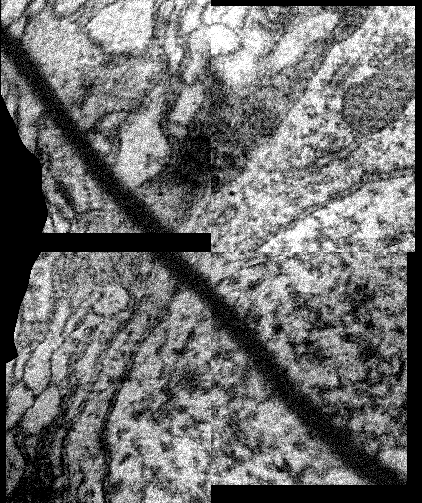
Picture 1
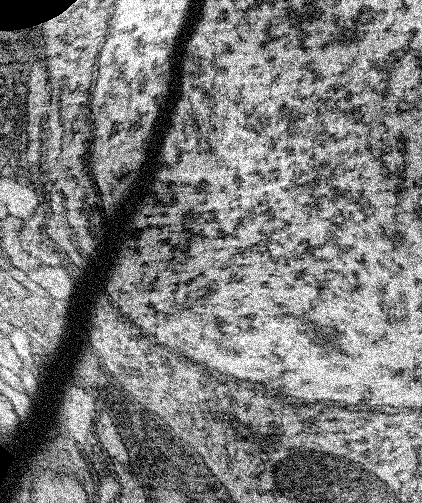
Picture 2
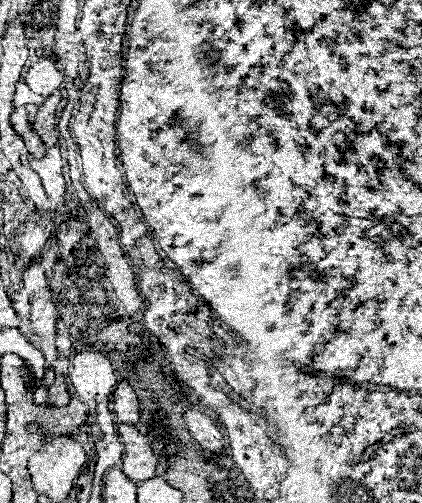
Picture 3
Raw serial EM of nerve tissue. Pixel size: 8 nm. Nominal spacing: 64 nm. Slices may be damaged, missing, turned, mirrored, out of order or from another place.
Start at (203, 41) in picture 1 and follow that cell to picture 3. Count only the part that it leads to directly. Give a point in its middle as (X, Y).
(139, 465)

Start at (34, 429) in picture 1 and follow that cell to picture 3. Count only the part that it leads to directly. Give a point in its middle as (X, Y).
(42, 77)

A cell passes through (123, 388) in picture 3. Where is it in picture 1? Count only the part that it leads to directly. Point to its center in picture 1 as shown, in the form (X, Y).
(190, 101)

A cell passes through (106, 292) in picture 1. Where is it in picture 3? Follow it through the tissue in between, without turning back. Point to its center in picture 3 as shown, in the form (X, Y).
(49, 169)

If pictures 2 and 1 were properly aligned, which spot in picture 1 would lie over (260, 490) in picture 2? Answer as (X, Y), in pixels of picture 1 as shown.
(331, 97)

